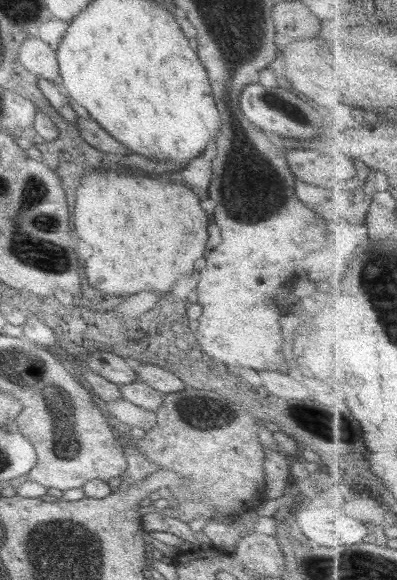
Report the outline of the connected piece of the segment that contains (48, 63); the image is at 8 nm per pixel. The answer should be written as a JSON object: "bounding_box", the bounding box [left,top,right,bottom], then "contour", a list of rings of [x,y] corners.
{"bounding_box":[18,37,59,80],"contour":[[[39,37],[35,40],[25,40],[19,48],[18,61],[23,68],[35,76],[45,80],[53,80],[59,76],[56,52],[49,48]]]}

